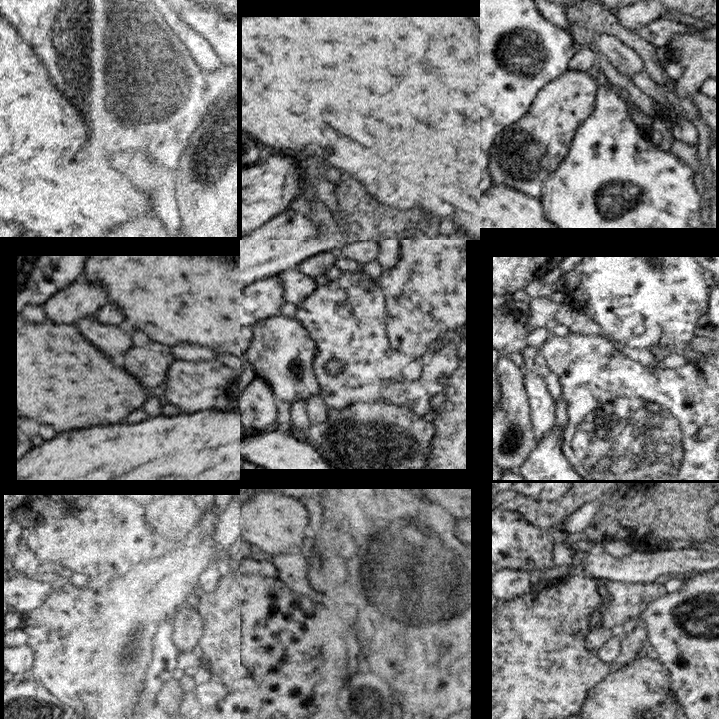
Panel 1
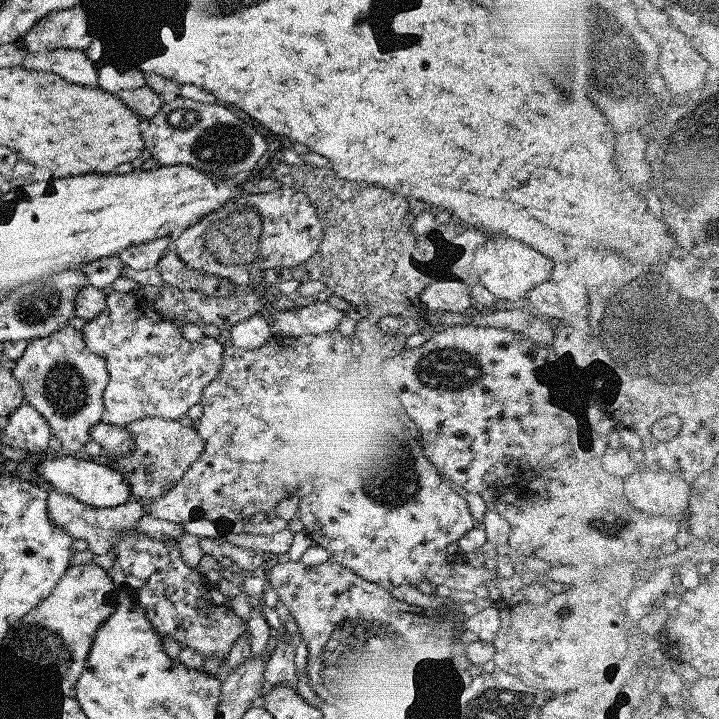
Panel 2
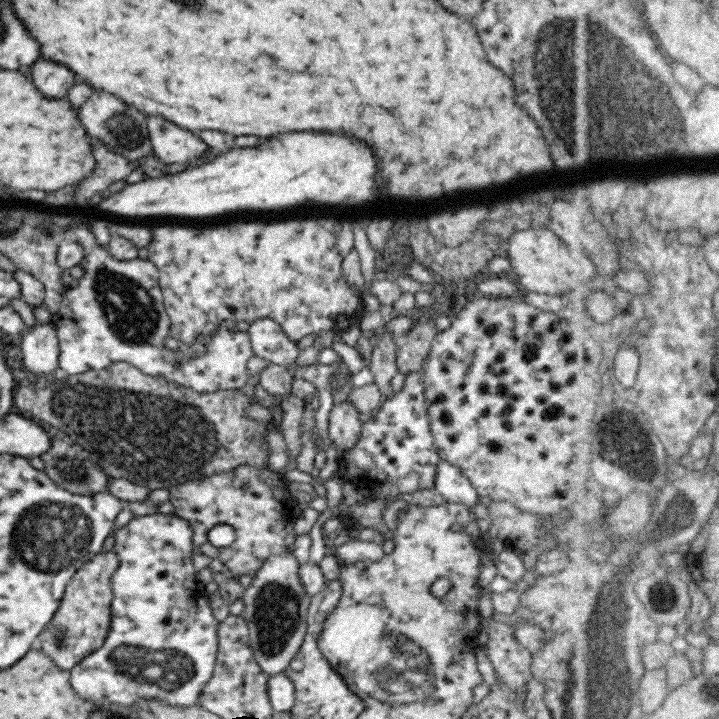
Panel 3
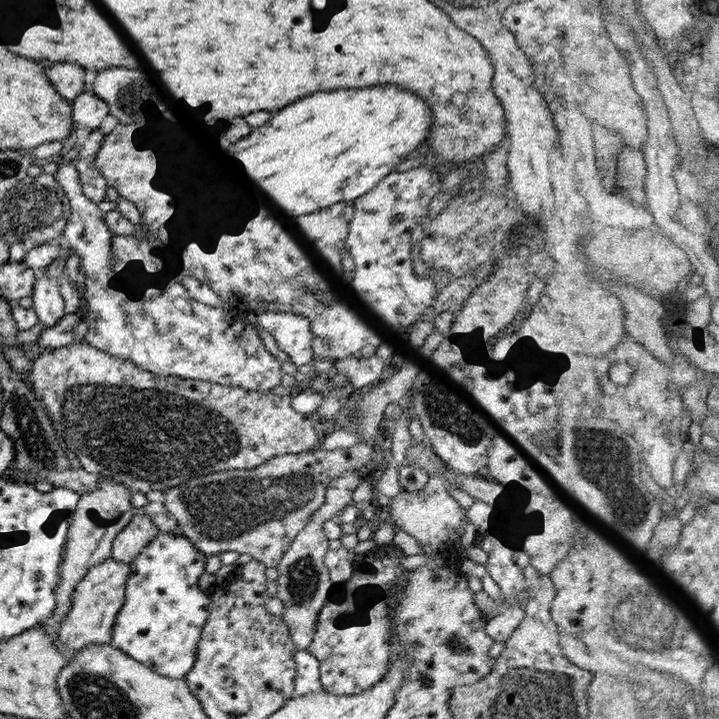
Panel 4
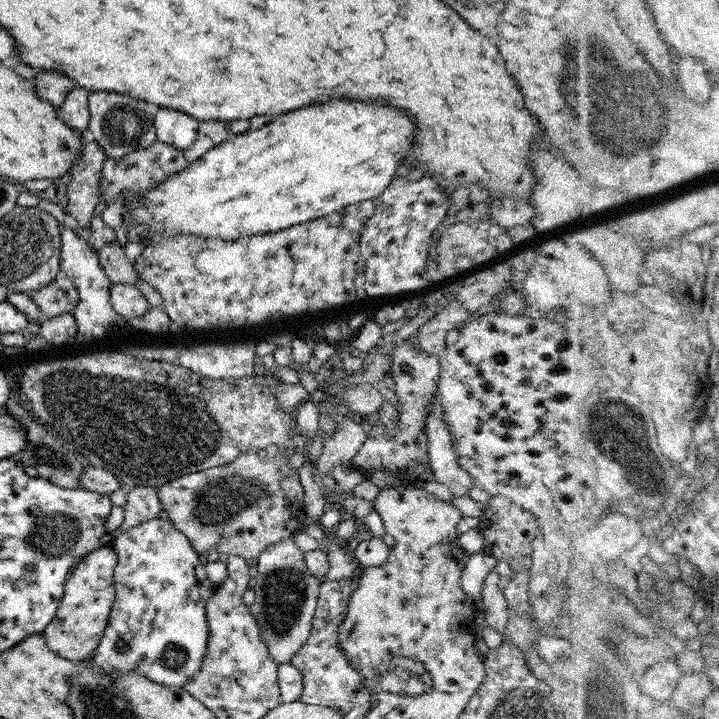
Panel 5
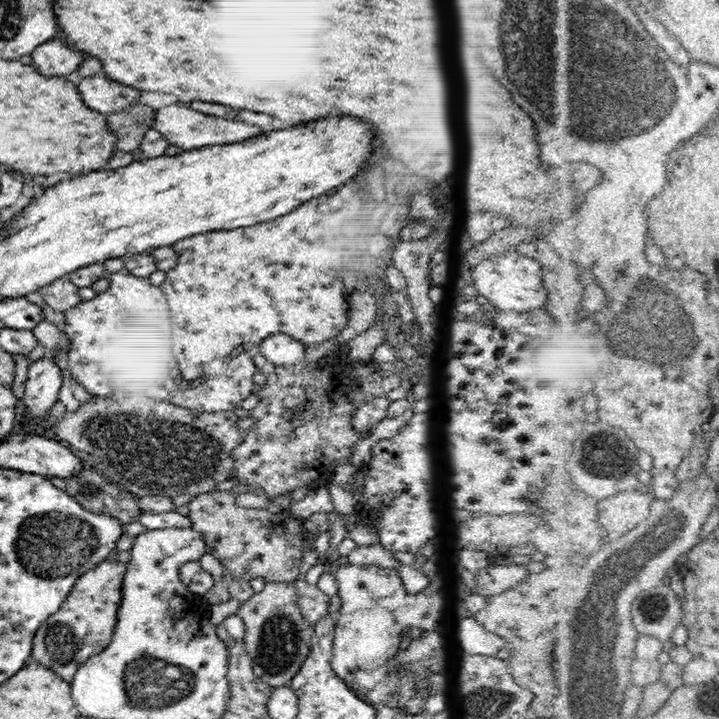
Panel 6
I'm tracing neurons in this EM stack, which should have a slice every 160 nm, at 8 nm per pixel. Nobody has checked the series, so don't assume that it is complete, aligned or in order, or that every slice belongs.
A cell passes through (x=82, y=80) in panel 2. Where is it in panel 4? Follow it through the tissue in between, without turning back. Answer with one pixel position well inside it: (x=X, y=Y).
(x=133, y=97)

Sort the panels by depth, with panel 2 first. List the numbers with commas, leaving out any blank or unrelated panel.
2, 1, 6, 3, 5, 4

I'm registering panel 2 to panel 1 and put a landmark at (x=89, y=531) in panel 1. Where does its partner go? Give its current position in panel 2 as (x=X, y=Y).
(x=565, y=516)

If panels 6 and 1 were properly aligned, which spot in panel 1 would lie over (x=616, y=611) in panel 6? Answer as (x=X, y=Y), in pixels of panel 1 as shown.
(x=153, y=626)

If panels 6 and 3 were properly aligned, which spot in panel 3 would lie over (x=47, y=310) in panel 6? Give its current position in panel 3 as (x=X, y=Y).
(x=40, y=291)

